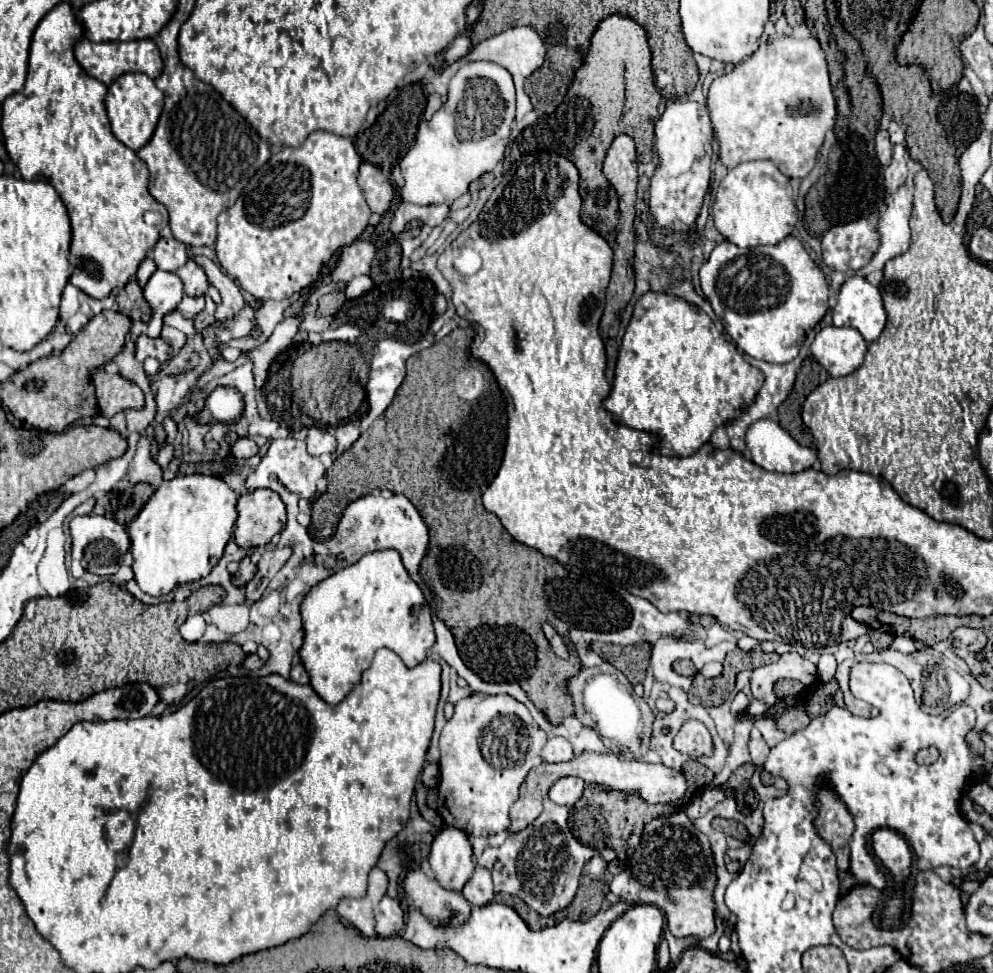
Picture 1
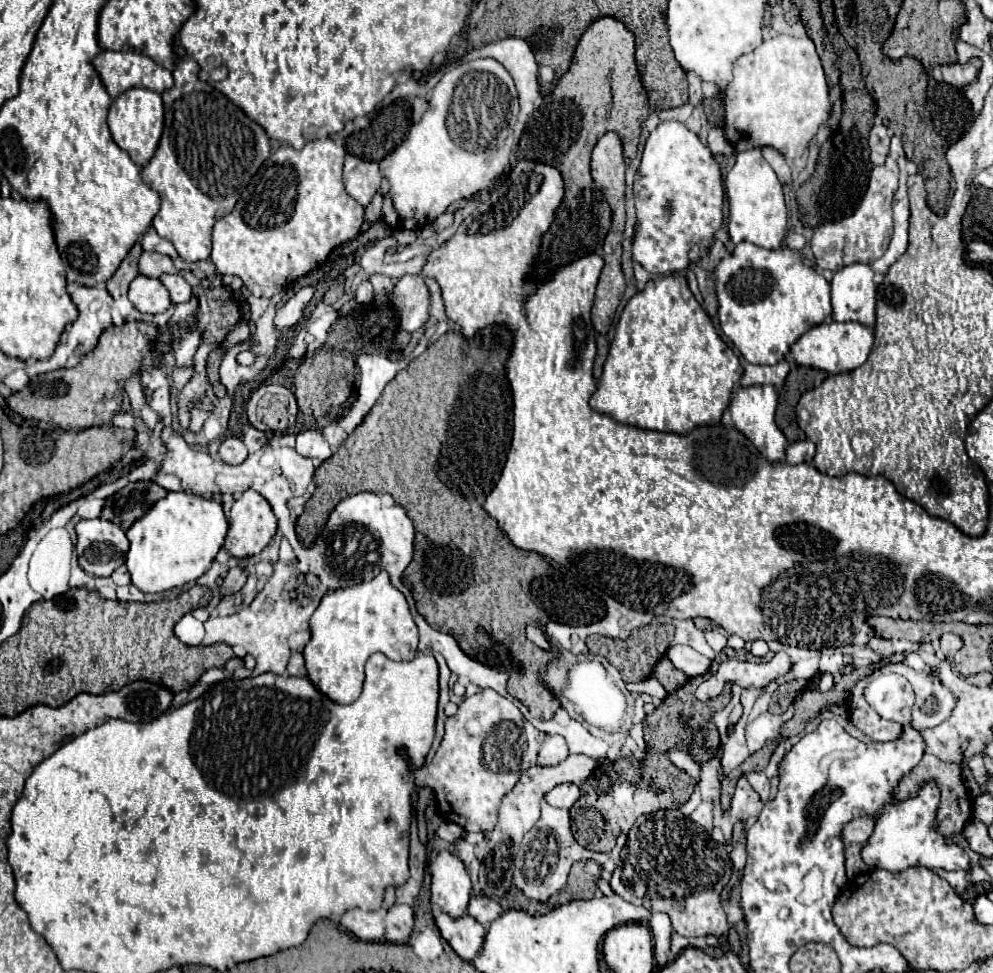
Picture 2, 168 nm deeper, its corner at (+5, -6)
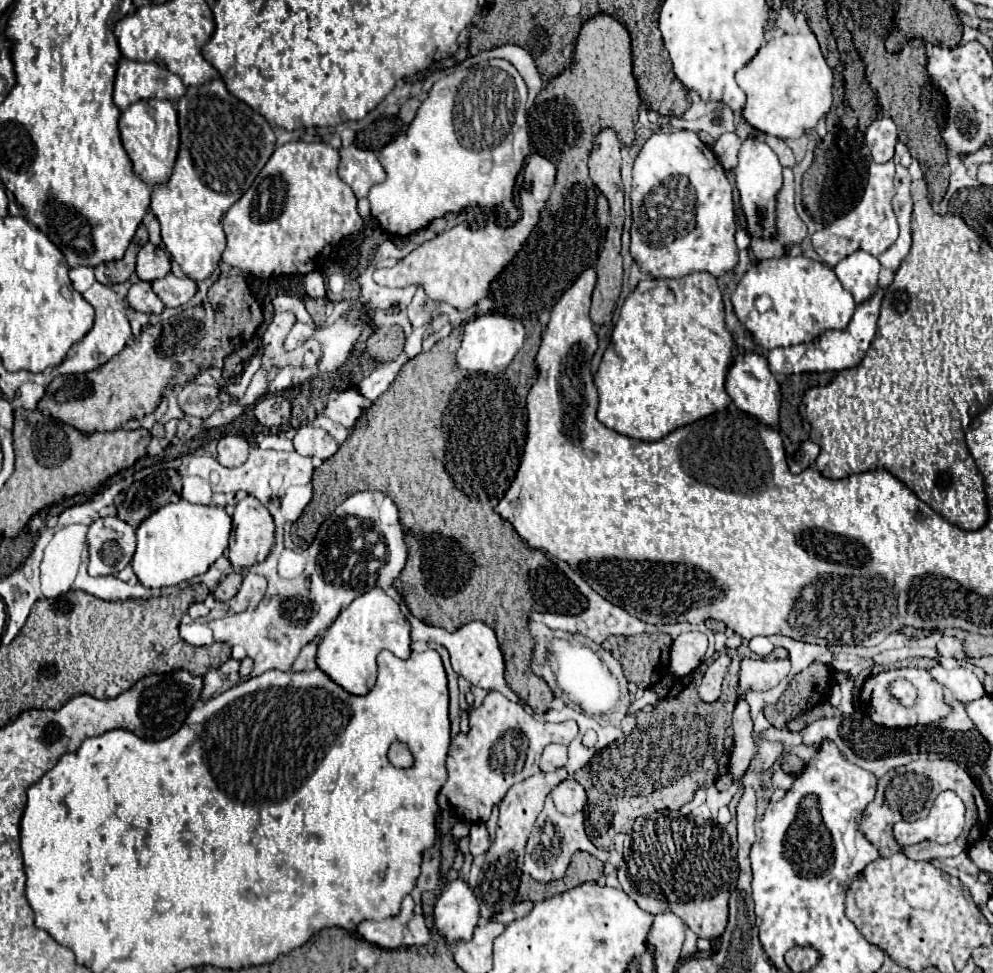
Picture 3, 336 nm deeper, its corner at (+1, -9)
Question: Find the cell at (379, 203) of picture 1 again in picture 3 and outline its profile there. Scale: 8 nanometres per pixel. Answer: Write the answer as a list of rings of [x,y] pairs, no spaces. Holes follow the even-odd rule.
[[[349,146],[339,148],[339,154],[339,178],[353,188],[357,198],[365,198],[373,184],[385,180],[385,170],[373,150]]]

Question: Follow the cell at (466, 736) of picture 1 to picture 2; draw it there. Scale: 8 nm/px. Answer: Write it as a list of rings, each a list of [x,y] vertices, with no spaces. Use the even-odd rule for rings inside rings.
[[[485,689],[473,697],[465,697],[463,703],[459,703],[457,713],[445,721],[443,741],[431,765],[415,771],[415,783],[429,785],[435,791],[435,799],[443,807],[447,821],[457,823],[467,833],[491,831],[499,815],[501,799],[515,787],[521,773],[535,765],[539,745],[541,745],[541,735],[533,737],[533,733],[527,729],[527,721],[521,715],[521,711],[503,695],[495,693],[493,689]]]

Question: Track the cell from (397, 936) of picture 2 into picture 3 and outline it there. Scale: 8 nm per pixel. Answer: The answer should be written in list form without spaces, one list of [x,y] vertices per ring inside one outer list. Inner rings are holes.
[[[415,914],[407,928],[405,928],[405,938],[403,938],[403,944],[405,946],[425,946],[431,942],[431,932],[425,924],[425,918],[423,914]]]

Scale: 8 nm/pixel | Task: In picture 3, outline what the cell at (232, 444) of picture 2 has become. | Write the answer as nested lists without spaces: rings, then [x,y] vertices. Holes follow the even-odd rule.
[[[223,436],[217,444],[217,460],[227,468],[241,466],[247,460],[247,454],[249,444],[241,436]]]

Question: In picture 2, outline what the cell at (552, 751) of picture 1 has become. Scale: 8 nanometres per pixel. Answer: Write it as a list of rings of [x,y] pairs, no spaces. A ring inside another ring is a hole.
[[[553,735],[543,743],[539,757],[537,757],[537,765],[553,767],[553,765],[559,765],[561,761],[565,761],[567,755],[569,755],[569,751],[567,751],[565,739],[561,735]]]

